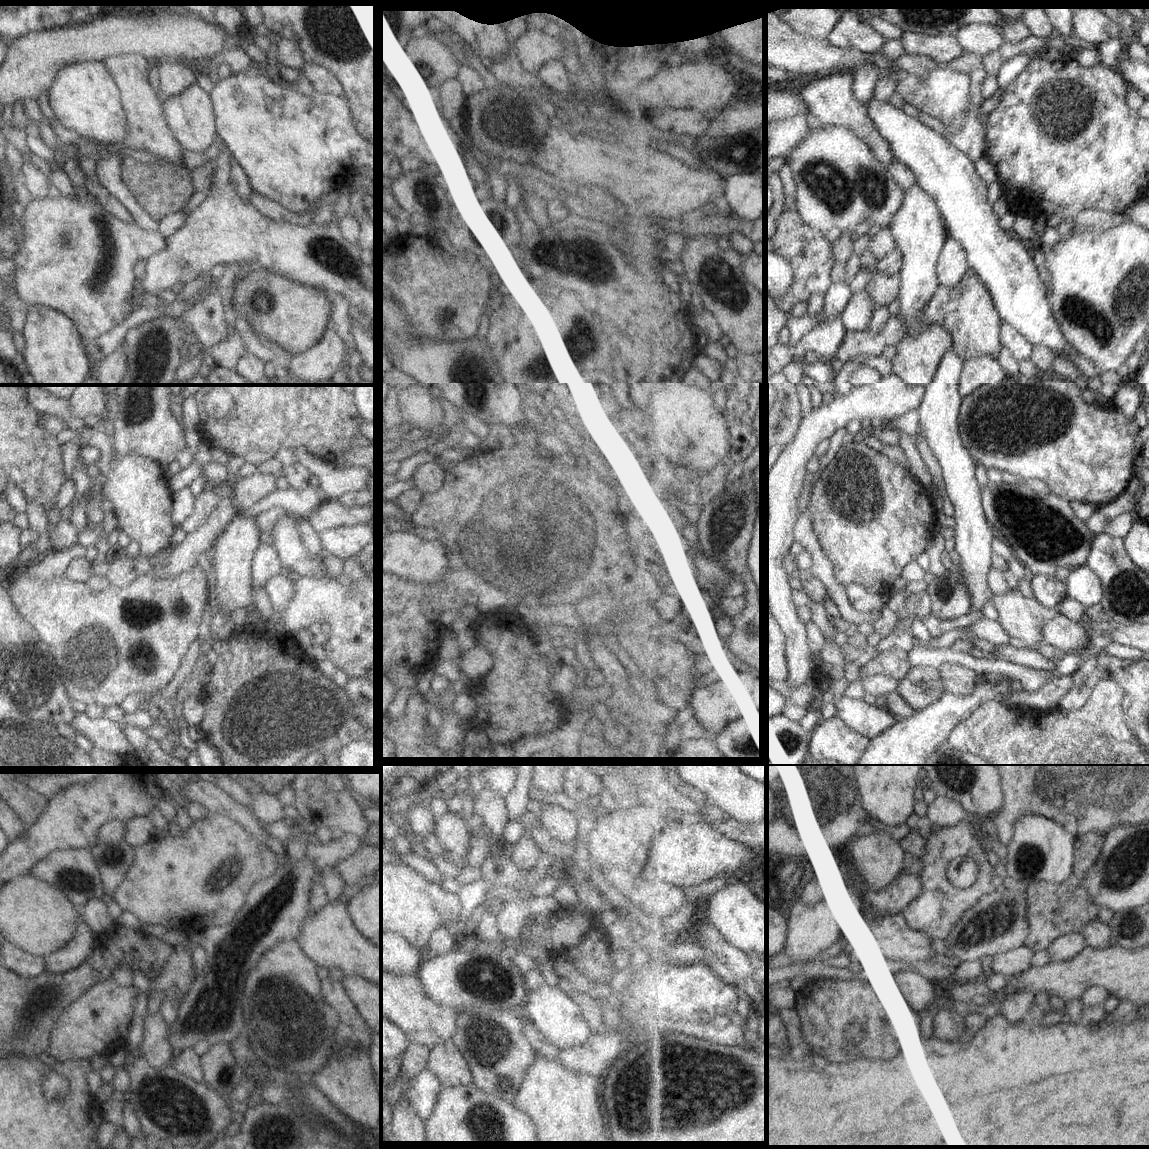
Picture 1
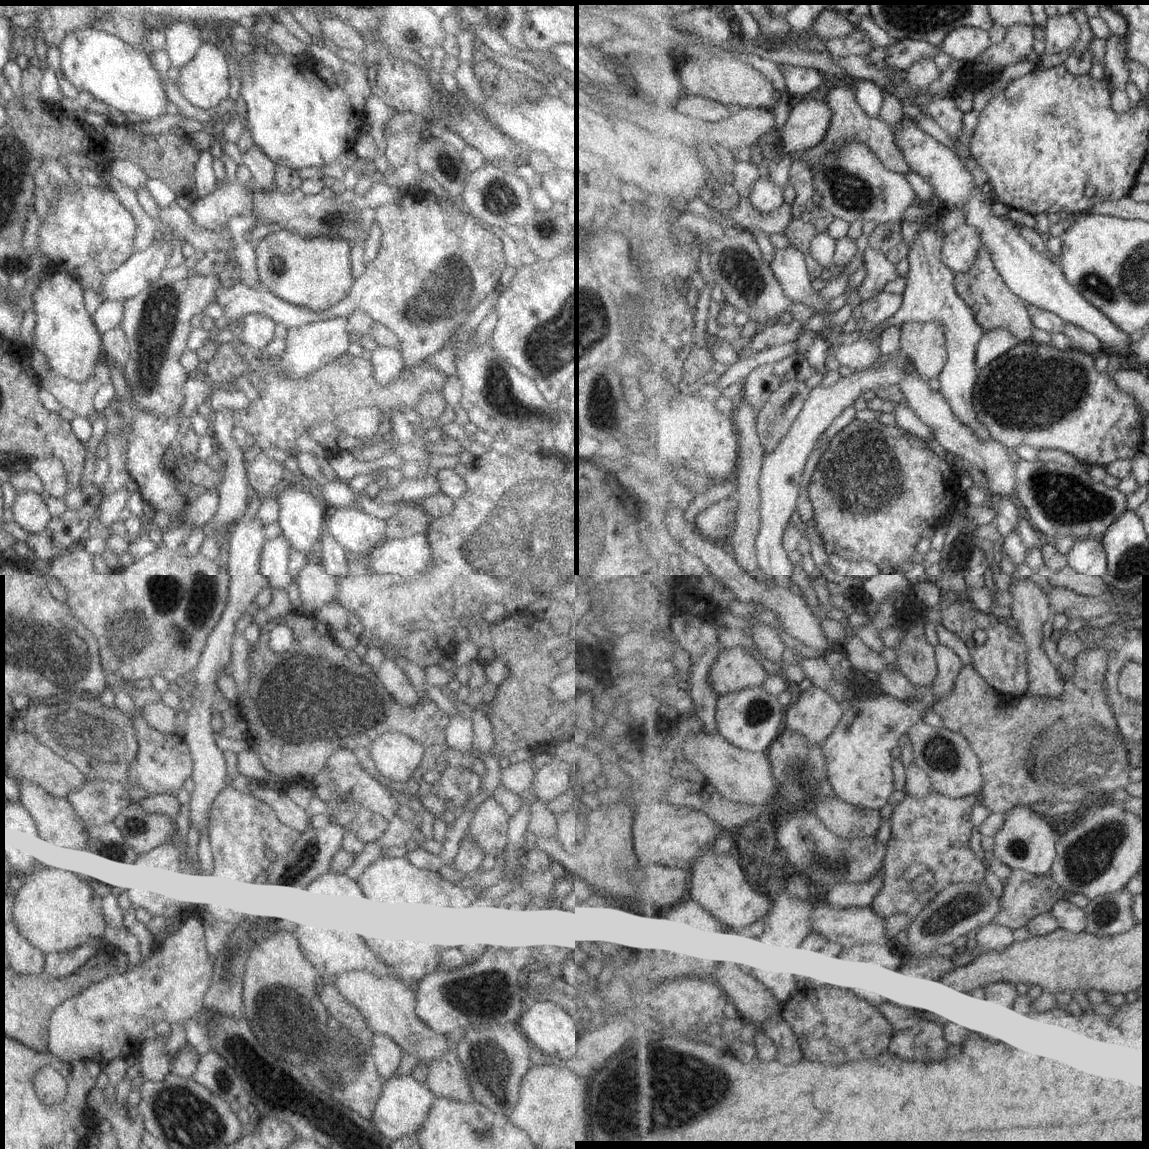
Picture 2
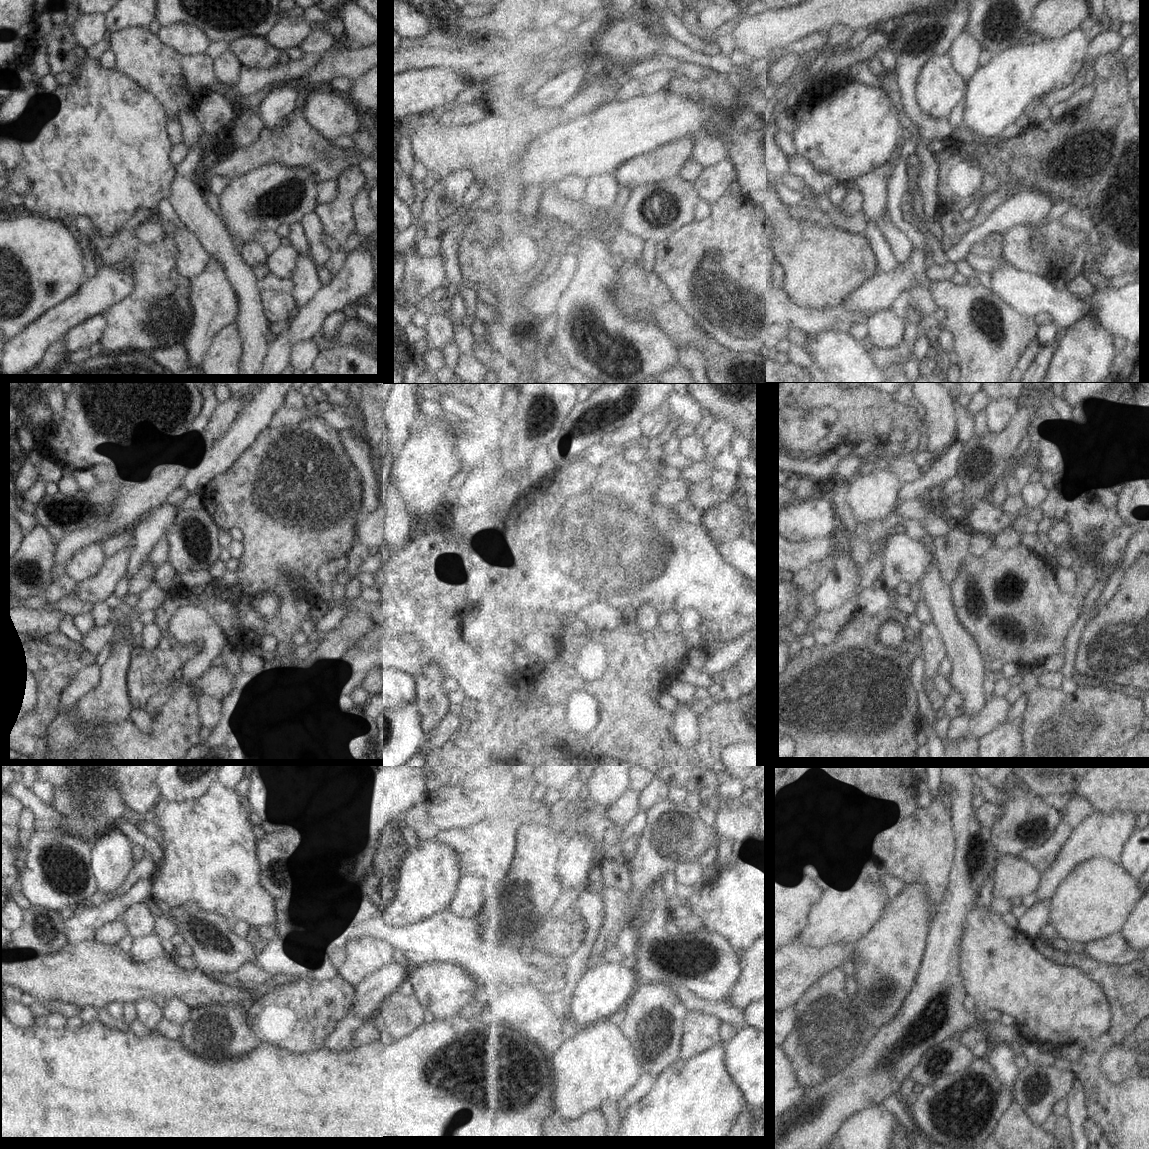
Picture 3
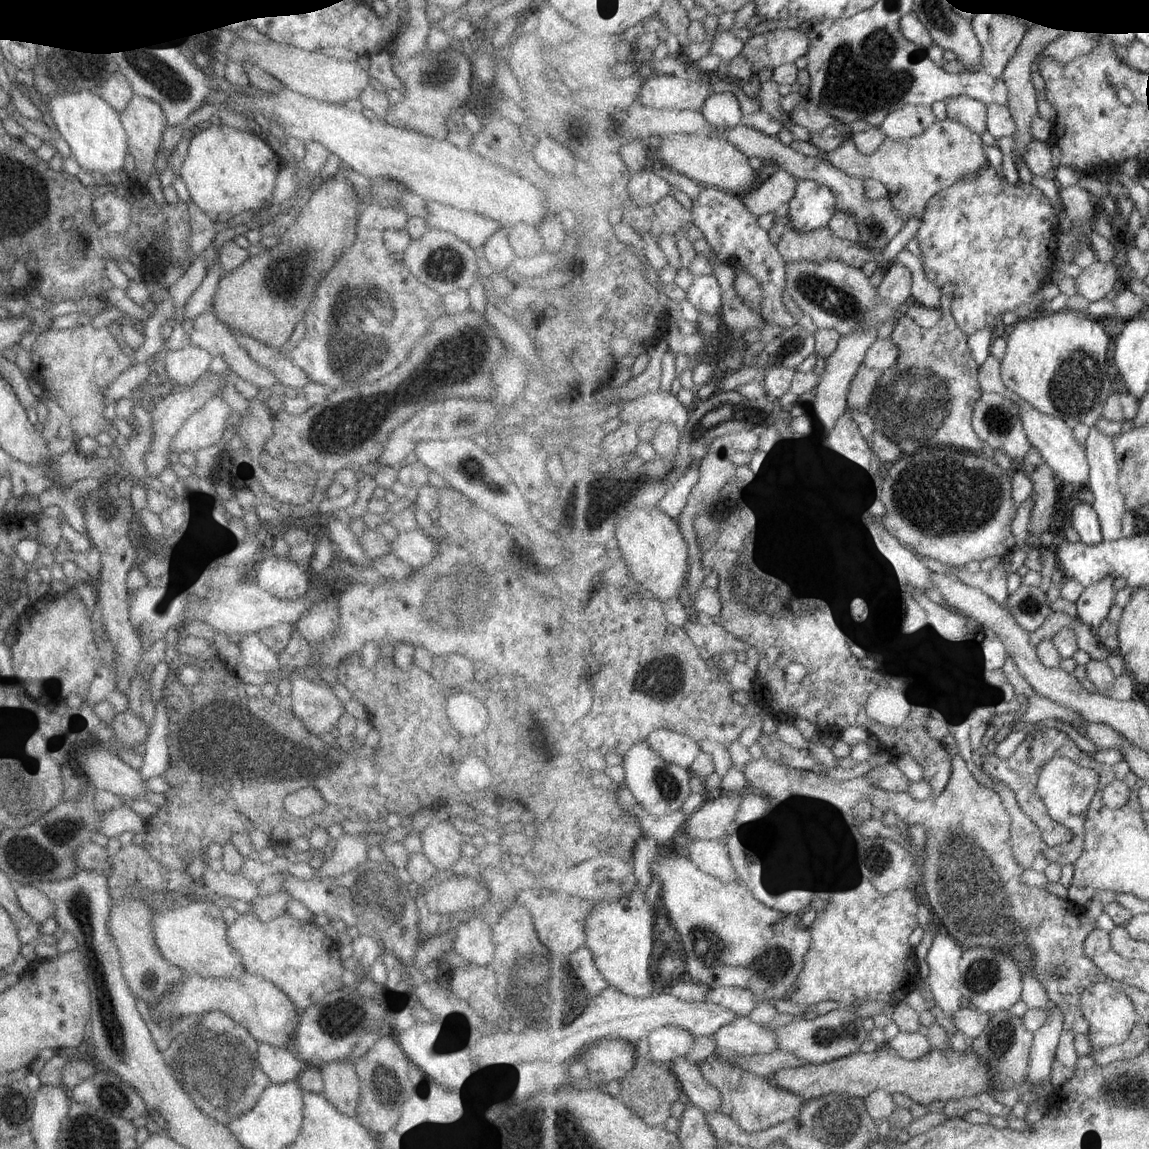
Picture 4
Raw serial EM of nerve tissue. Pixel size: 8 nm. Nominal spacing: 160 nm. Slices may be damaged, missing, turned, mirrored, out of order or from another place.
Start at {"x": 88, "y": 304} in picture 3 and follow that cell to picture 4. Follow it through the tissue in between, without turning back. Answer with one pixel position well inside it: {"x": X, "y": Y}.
{"x": 1050, "y": 434}

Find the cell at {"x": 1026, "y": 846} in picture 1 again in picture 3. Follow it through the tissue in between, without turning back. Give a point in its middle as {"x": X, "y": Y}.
{"x": 111, "y": 855}

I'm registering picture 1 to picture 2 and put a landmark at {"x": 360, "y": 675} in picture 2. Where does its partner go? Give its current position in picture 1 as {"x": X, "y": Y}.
{"x": 326, "y": 682}

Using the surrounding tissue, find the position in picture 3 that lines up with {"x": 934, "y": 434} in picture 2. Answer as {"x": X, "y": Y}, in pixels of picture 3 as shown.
{"x": 231, "y": 439}

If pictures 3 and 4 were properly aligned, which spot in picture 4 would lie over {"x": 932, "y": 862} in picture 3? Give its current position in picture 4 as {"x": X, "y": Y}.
{"x": 132, "y": 900}

